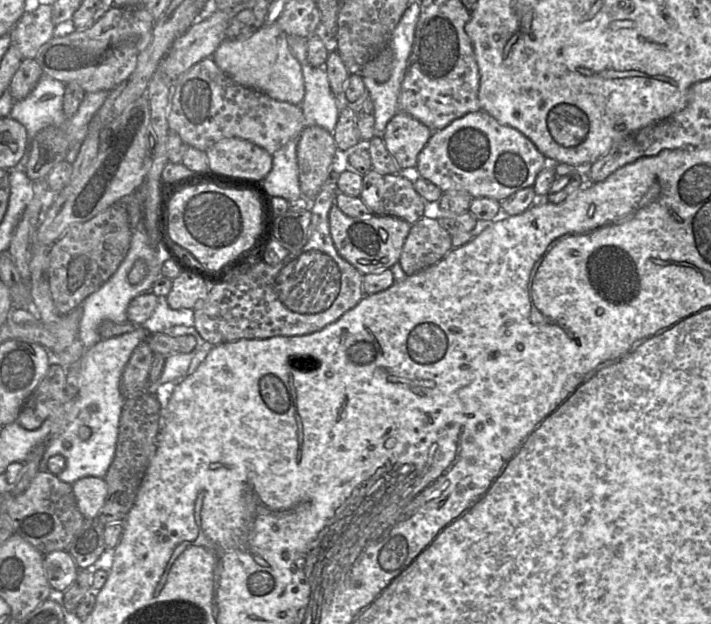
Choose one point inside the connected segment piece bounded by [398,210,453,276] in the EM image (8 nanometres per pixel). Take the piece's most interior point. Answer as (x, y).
(427, 243)

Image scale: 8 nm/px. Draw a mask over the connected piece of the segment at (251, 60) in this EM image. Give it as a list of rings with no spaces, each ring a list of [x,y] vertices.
[[[276,24],[261,27],[244,40],[225,40],[216,49],[212,60],[236,83],[260,91],[272,99],[300,105],[304,98],[301,66],[291,53],[287,35]]]

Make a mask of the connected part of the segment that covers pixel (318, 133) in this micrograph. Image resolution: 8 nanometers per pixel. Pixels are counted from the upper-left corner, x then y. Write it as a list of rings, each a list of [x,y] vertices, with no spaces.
[[[316,125],[302,130],[296,148],[301,196],[312,201],[332,171],[338,148],[333,134]]]

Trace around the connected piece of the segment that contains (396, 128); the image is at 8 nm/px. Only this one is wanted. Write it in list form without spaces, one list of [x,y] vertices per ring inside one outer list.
[[[398,111],[388,122],[382,139],[400,169],[416,167],[419,153],[433,131],[411,115]]]

